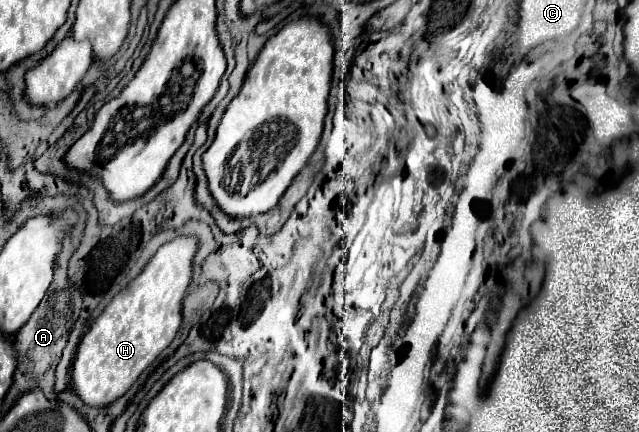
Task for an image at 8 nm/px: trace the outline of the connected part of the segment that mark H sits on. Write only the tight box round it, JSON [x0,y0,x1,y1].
[72,237,196,407]

